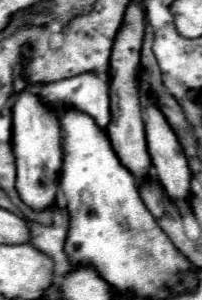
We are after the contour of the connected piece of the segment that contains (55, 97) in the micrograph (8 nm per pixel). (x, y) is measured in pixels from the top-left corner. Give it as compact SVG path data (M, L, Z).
M77 75L73 79L63 79L57 83L37 87L37 97L43 105L51 107L55 113L65 109L77 109L97 123L103 131L111 119L109 113L109 83L105 75Z

